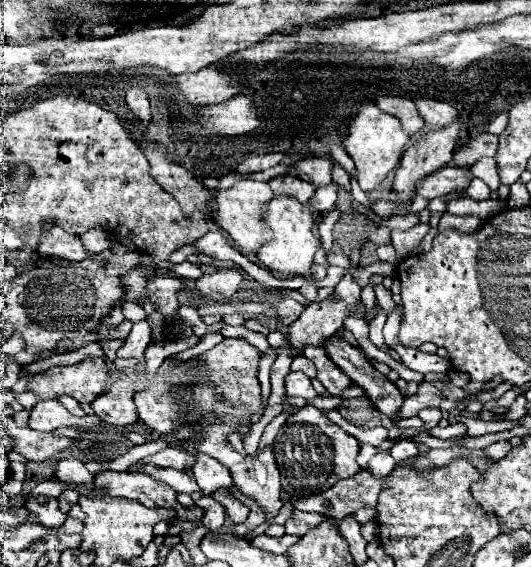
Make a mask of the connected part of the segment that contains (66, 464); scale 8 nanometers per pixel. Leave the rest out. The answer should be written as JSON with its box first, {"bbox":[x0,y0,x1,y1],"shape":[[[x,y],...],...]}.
{"bbox":[56,458,94,494],"shape":[[[64,458],[56,464],[56,478],[72,486],[84,486],[90,494],[94,492],[94,474],[86,470],[86,466],[76,458]]]}

